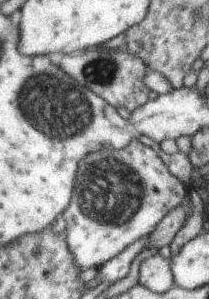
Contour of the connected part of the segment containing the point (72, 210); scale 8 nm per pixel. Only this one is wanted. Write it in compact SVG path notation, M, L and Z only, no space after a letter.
M133 140L120 150L103 148L87 156L78 176L72 206L64 214L67 240L81 270L102 268L135 240L151 235L175 206L183 202L187 186L177 180L153 148Z

